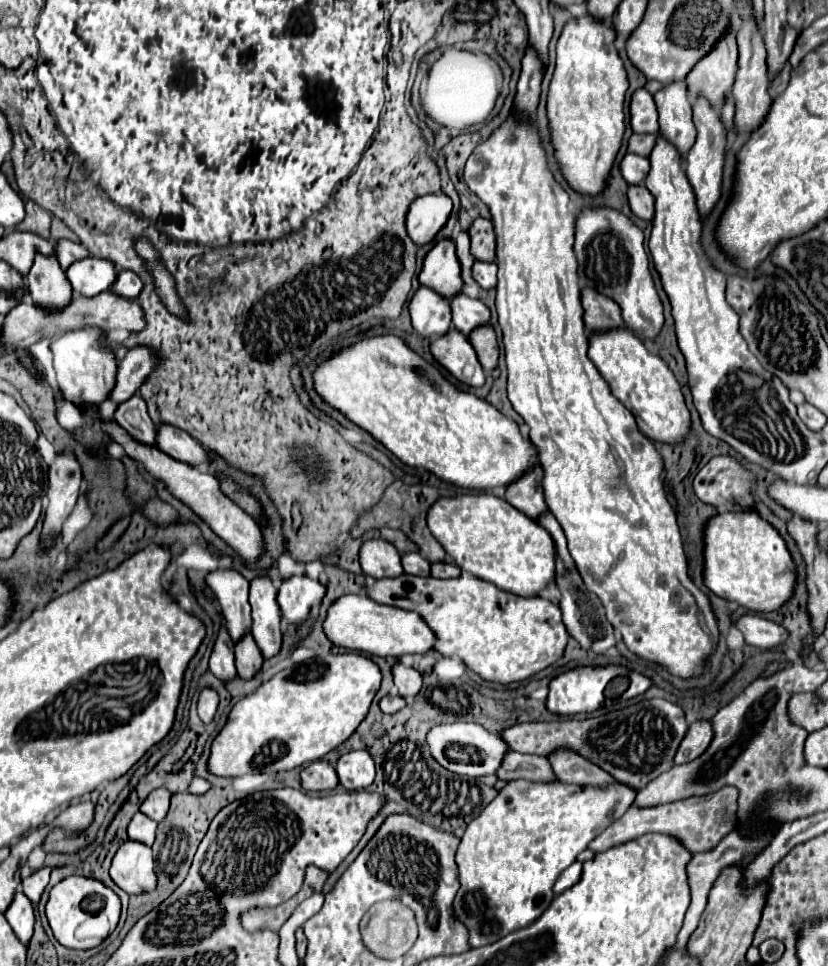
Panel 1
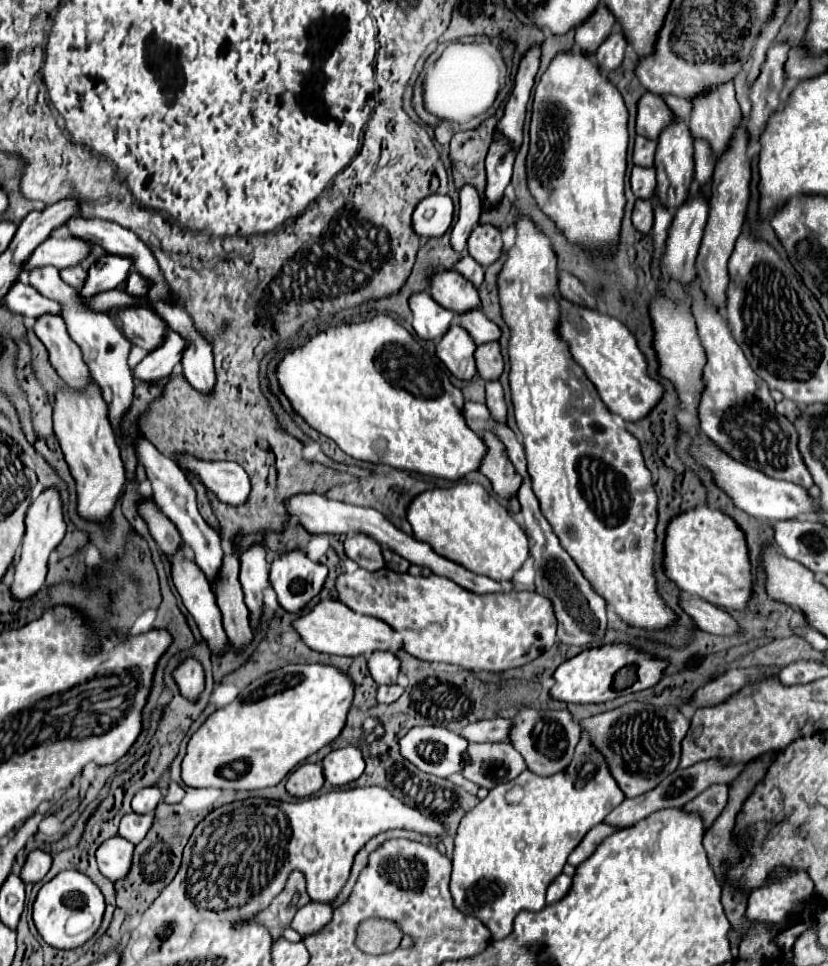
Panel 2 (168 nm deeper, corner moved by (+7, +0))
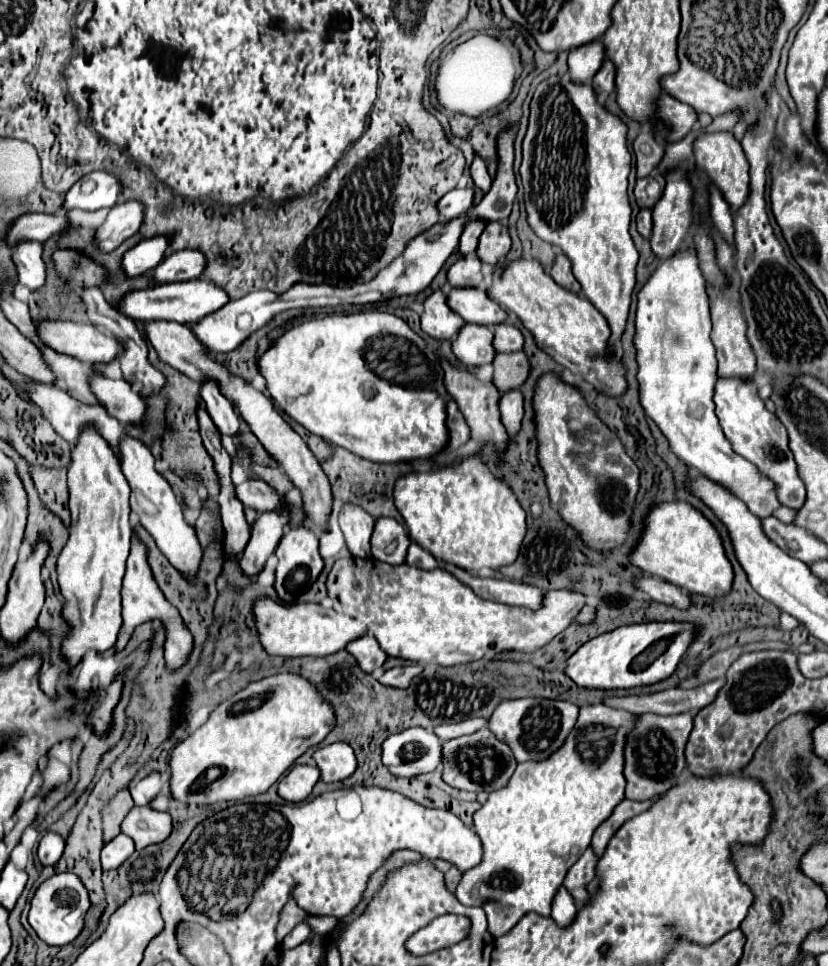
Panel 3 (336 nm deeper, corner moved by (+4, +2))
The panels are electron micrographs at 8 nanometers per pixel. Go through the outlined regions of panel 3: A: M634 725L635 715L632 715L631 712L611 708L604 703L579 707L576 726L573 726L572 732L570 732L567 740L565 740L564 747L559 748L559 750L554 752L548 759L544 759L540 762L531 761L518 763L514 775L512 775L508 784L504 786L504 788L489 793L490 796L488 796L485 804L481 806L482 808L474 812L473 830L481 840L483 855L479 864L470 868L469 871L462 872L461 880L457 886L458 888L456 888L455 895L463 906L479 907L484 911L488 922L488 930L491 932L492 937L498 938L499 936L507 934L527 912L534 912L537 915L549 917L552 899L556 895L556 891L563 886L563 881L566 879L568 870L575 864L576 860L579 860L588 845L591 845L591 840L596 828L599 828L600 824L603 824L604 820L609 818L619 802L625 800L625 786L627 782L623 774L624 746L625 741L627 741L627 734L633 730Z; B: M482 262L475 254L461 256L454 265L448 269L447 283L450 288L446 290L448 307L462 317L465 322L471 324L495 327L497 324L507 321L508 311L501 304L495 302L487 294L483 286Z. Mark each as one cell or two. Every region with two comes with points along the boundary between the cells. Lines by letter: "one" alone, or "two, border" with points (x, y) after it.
A: one
B: two, border (450, 287), (473, 286), (481, 288)

